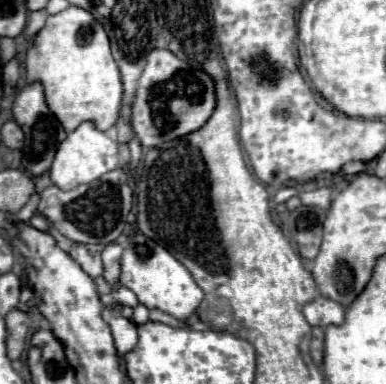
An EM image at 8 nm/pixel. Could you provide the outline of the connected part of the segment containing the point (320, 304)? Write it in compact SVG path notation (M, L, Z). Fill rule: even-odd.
M319 295L319 297L315 297L311 303L307 303L307 305L303 307L303 315L305 315L305 319L307 319L311 325L327 327L327 325L331 325L331 323L335 323L335 325L343 323L345 309L343 309L337 301Z

